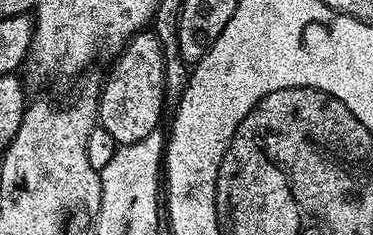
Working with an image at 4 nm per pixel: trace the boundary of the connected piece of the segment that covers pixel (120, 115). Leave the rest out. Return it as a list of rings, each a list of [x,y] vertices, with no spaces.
[[[152,32],[136,34],[128,45],[115,55],[112,71],[103,79],[100,92],[99,125],[114,136],[117,144],[125,146],[150,136],[161,125],[160,113],[166,105],[164,89],[164,56],[162,44]]]

